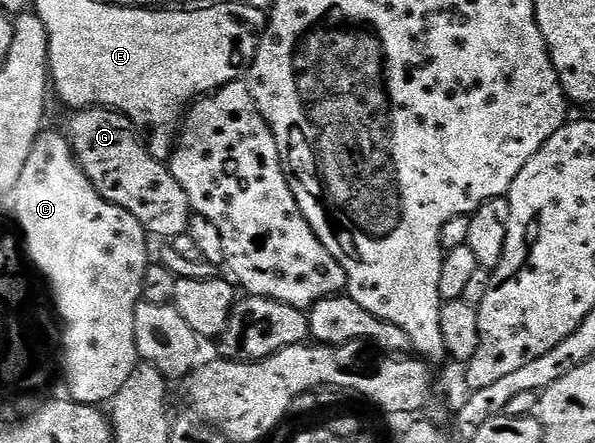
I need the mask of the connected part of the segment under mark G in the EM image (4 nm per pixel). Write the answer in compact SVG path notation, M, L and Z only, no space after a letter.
M98 107L80 109L72 117L75 118L65 128L65 136L83 174L99 194L109 203L129 211L152 238L184 236L191 228L193 216L189 199L181 191L181 183L173 179L170 168L151 154L131 120L124 113Z

